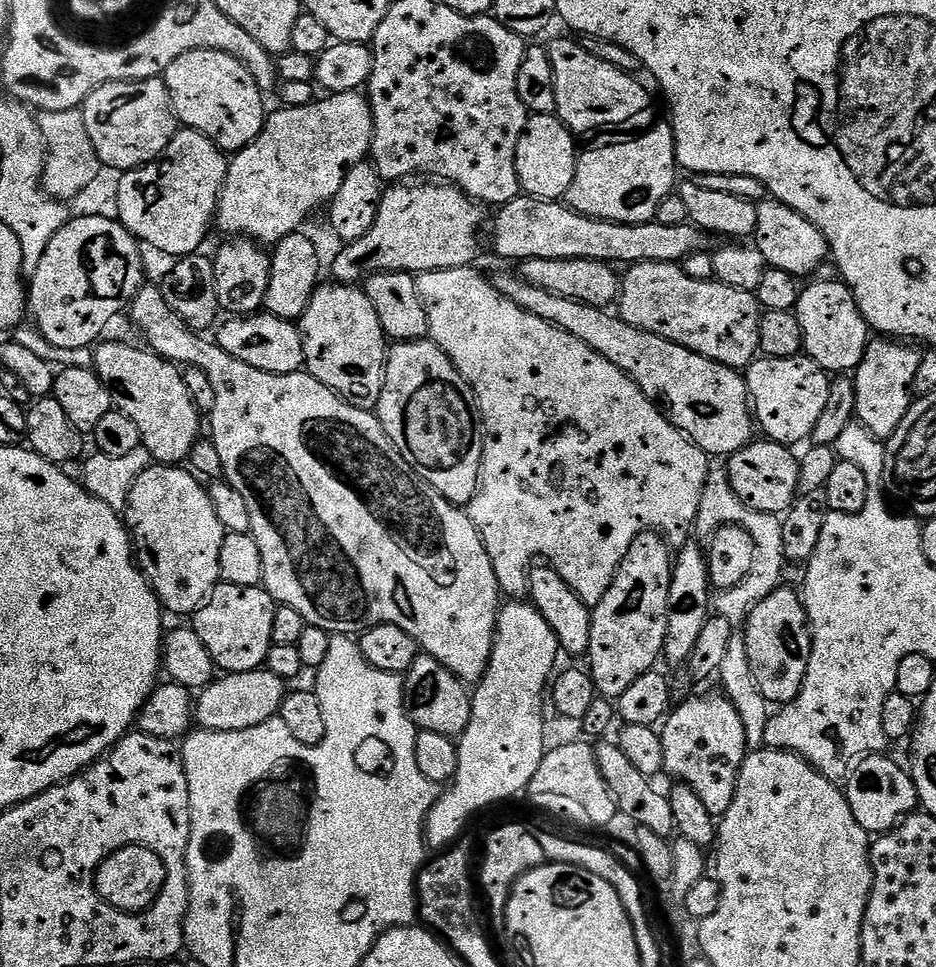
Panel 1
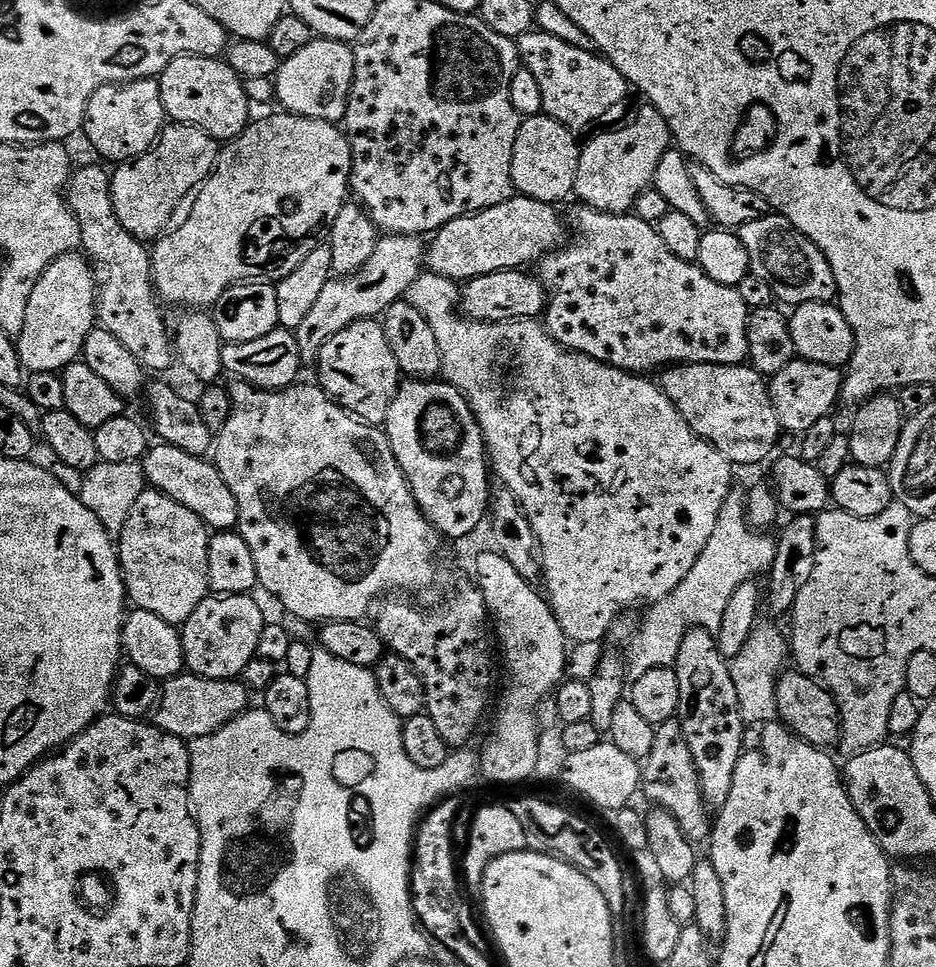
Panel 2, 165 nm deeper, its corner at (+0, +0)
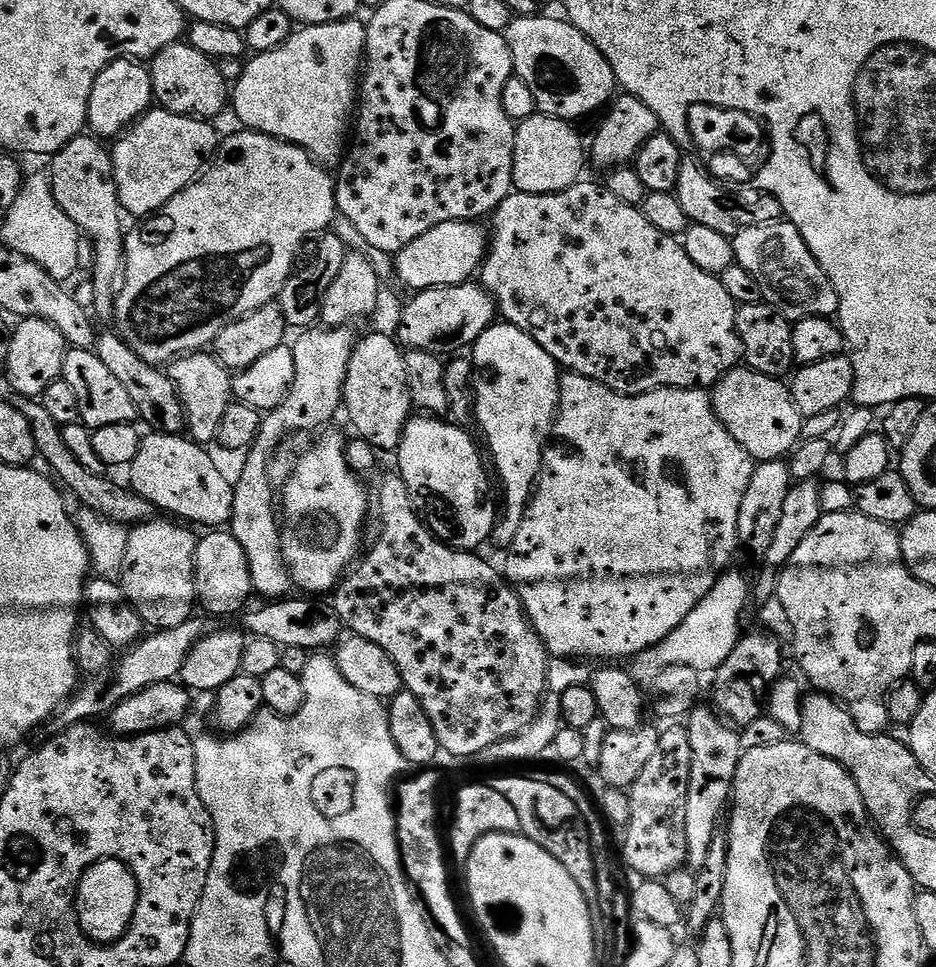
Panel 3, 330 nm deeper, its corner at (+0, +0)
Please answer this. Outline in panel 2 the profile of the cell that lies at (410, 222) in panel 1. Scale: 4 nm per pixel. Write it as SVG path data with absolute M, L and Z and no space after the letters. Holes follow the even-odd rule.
M384 234L377 239L374 254L370 254L370 260L366 262L366 266L362 266L362 270L328 280L302 326L294 330L301 365L315 365L320 359L320 348L326 346L326 342L330 342L334 334L346 330L346 326L359 320L383 317L387 308L396 300L405 299L412 283L425 271L425 256L426 244L423 239Z

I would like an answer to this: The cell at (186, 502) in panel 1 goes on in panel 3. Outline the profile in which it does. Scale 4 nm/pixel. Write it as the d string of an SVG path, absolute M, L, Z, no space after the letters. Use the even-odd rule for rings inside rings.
M153 518L129 531L126 562L122 562L124 575L118 581L128 603L135 607L136 613L152 630L182 626L182 622L193 619L192 604L194 608L196 600L194 558L197 533L192 533L195 531L191 527L175 519L160 519L164 520Z

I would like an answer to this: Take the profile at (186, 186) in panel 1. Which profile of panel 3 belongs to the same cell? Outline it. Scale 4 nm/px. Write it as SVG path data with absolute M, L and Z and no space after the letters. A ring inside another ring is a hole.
M159 106L145 112L110 148L121 209L129 217L151 218L170 198L189 188L216 154L218 135L212 126L197 116L174 114Z

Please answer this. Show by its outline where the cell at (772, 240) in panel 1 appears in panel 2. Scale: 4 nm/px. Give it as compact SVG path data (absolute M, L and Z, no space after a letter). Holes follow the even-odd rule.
M769 214L758 218L758 222L746 222L746 226L738 230L738 235L742 246L746 246L746 254L750 254L751 275L768 283L773 297L781 305L826 304L837 299L832 264L826 262L822 250L818 250L818 246L814 246L814 242L810 242L810 238L799 232L785 216Z

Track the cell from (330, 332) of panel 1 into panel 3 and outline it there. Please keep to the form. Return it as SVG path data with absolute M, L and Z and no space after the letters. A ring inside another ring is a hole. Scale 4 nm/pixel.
M384 332L361 335L350 354L350 366L346 370L343 411L356 427L355 435L364 440L377 453L395 453L402 442L410 417L414 412L410 386L406 382L405 349Z

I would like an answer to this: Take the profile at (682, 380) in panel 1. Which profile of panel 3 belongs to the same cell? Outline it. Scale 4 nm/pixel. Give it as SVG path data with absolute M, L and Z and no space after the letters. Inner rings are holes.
M737 366L726 373L711 389L712 409L730 430L734 442L750 454L753 461L781 460L800 443L805 417L794 406L789 385L783 379L758 374L747 366Z

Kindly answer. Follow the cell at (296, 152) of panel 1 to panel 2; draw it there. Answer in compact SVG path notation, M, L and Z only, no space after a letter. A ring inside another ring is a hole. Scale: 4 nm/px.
M281 111L279 115L268 116L265 120L253 119L242 135L227 141L217 151L216 164L212 167L212 173L208 175L195 193L194 199L191 201L191 204L193 204L192 209L188 212L188 217L180 225L177 223L171 231L161 235L155 241L154 247L156 249L153 247L150 252L152 257L152 283L157 297L165 305L167 305L166 303L181 304L181 309L184 310L208 310L218 302L218 298L222 298L222 294L226 289L235 284L285 280L287 276L294 274L294 270L298 270L298 266L302 266L302 258L306 258L309 251L304 246L292 248L292 244L308 243L308 246L319 245L334 226L334 218L338 218L338 210L342 210L342 206L349 203L350 185L348 179L352 169L352 155L350 154L347 135L336 124L331 124L325 120L311 120L305 116L293 116L291 112L285 111Z

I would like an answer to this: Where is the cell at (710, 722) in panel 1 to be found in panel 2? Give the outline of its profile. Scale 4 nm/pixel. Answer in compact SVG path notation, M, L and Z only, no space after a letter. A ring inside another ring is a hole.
M679 719L668 720L665 724L659 725L654 734L654 747L650 749L650 754L642 761L640 769L640 786L642 796L649 800L649 805L664 808L674 818L678 818L678 826L688 835L689 840L693 842L707 841L712 834L713 817L708 817L710 813L709 805L704 802L702 786L700 785L700 775L694 766L694 758L690 754L690 746L686 746L686 738L680 729Z

